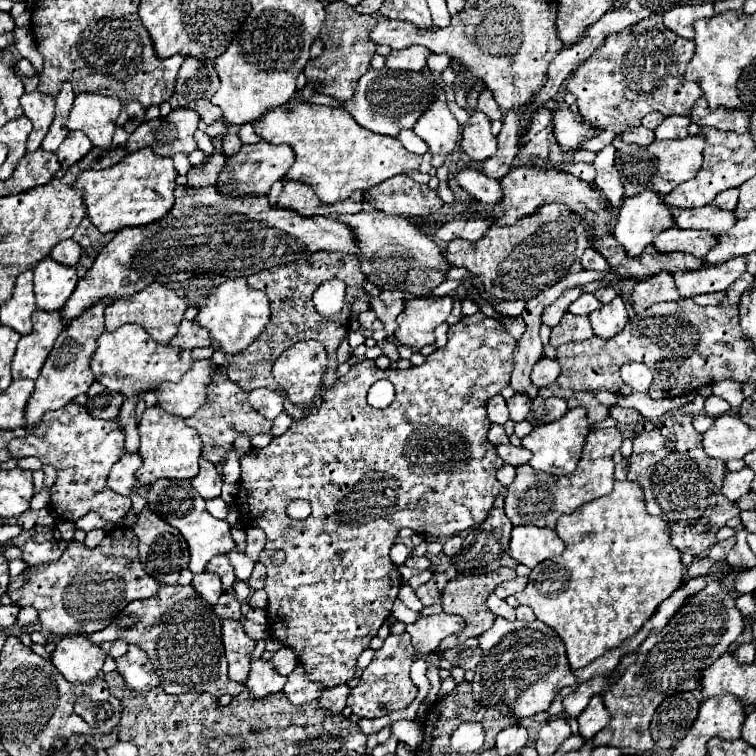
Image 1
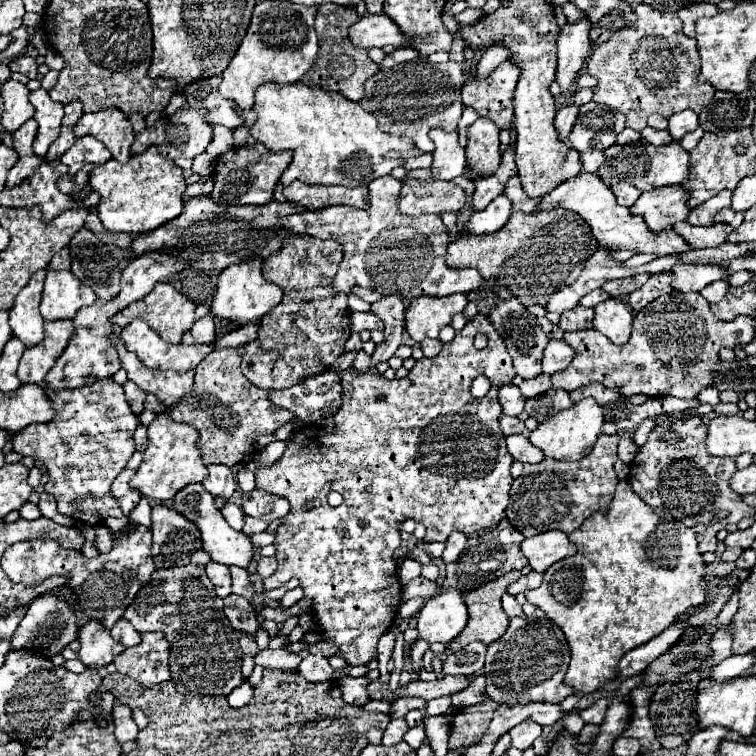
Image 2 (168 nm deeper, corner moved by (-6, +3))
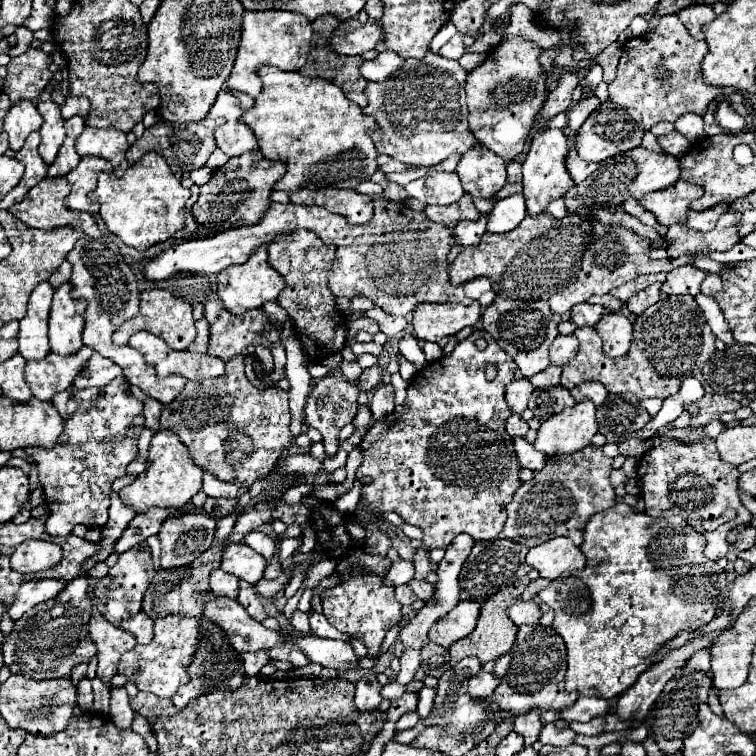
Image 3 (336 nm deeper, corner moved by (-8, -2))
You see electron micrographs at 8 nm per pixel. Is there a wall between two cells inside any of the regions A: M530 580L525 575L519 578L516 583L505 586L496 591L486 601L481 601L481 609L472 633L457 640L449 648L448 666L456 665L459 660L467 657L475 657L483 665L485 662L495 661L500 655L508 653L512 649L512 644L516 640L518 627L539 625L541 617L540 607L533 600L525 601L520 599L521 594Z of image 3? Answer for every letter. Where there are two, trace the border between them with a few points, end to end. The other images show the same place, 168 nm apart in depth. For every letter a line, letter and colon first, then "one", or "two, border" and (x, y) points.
A: two, border (519, 599), (506, 609), (509, 619), (517, 627)

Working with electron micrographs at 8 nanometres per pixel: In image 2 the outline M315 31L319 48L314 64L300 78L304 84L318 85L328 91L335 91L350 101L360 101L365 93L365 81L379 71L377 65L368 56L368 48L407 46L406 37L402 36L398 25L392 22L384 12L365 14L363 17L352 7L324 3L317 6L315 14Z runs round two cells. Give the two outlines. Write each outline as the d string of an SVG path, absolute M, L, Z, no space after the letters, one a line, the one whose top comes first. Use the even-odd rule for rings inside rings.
M324 3L317 6L315 31L319 48L314 64L300 78L302 83L318 85L328 91L335 91L350 101L360 101L365 93L365 81L379 71L379 65L370 59L367 49L355 47L348 39L349 27L359 19L361 19L361 15L352 7L334 3Z
M384 12L365 14L348 29L348 39L352 45L361 49L382 48L385 45L394 47L407 46L406 37L402 36L398 25L392 22Z

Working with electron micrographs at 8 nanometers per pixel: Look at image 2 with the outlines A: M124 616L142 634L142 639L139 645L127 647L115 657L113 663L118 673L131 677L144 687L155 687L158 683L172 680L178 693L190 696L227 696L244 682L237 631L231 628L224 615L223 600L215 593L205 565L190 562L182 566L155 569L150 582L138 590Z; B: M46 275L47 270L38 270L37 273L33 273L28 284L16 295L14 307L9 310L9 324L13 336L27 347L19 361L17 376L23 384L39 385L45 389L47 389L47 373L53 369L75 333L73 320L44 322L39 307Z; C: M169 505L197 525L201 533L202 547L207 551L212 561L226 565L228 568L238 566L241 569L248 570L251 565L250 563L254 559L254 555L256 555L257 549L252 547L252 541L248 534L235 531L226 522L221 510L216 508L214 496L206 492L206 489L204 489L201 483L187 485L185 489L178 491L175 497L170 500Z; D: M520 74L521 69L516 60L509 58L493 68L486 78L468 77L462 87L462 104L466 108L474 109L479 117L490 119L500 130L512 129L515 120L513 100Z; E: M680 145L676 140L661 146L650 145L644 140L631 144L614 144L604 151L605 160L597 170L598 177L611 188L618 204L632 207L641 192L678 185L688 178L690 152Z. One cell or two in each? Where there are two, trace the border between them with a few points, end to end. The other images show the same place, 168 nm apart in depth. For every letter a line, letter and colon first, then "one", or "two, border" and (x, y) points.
A: two, border (142, 634), (146, 631), (158, 629), (164, 634), (170, 646), (168, 659), (171, 679)
B: two, border (45, 322), (42, 325), (43, 338), (37, 344), (27, 348)
C: one
D: one
E: two, border (611, 187), (616, 181), (625, 181), (641, 191)

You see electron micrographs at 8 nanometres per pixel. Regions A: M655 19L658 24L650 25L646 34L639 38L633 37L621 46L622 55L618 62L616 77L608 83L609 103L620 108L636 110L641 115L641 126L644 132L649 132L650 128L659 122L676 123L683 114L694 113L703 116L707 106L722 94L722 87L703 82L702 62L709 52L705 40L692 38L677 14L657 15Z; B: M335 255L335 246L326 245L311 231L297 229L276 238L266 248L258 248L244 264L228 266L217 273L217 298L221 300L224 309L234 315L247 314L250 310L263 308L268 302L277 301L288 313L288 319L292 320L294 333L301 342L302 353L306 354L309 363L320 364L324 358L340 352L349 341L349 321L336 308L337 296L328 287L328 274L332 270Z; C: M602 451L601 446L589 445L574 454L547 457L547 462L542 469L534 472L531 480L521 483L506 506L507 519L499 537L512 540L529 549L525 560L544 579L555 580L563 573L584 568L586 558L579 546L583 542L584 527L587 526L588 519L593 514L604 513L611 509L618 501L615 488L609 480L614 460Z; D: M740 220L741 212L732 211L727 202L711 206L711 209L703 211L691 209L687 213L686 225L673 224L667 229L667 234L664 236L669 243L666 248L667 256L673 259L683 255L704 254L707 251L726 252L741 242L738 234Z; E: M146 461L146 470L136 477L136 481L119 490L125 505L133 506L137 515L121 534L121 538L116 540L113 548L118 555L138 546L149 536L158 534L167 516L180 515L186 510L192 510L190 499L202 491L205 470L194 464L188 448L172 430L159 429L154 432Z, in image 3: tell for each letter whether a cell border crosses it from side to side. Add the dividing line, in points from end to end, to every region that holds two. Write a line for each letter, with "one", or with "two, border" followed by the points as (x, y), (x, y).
A: one
B: two, border (266, 248), (267, 263), (284, 282), (283, 289), (277, 300)
C: two, border (578, 547), (566, 536), (557, 535), (529, 549)
D: two, border (729, 209), (707, 231), (700, 231), (686, 225)
E: two, border (188, 503), (168, 508), (155, 506), (145, 512), (137, 513)

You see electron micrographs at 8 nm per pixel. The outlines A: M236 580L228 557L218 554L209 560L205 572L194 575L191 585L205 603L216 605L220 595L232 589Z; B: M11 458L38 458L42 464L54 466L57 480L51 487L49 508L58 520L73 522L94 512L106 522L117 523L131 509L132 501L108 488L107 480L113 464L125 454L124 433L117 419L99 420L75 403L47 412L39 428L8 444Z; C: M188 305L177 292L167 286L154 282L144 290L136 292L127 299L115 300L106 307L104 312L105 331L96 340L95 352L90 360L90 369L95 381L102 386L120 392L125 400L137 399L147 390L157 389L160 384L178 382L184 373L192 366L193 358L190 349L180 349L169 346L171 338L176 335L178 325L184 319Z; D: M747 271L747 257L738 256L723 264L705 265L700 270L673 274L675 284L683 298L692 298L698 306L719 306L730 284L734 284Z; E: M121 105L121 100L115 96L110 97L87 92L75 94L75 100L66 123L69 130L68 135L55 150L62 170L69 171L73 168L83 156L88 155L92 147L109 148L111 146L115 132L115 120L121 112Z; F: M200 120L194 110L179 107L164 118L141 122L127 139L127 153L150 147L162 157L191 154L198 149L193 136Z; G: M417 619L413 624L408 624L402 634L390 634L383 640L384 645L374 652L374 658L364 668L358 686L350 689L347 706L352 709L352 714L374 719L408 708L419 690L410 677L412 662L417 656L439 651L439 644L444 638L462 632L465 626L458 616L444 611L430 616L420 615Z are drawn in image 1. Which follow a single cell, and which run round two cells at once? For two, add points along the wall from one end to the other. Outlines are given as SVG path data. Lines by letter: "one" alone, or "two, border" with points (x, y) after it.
A: two, border (205, 572), (214, 573), (219, 578), (224, 591)
B: one
C: two, border (105, 331), (112, 331), (125, 323), (133, 323), (139, 325), (156, 341), (168, 345)
D: two, border (724, 291), (700, 293), (691, 297)
E: two, border (69, 131), (79, 129), (93, 146)
F: one
G: two, border (405, 632), (410, 637), (411, 646), (418, 655)

